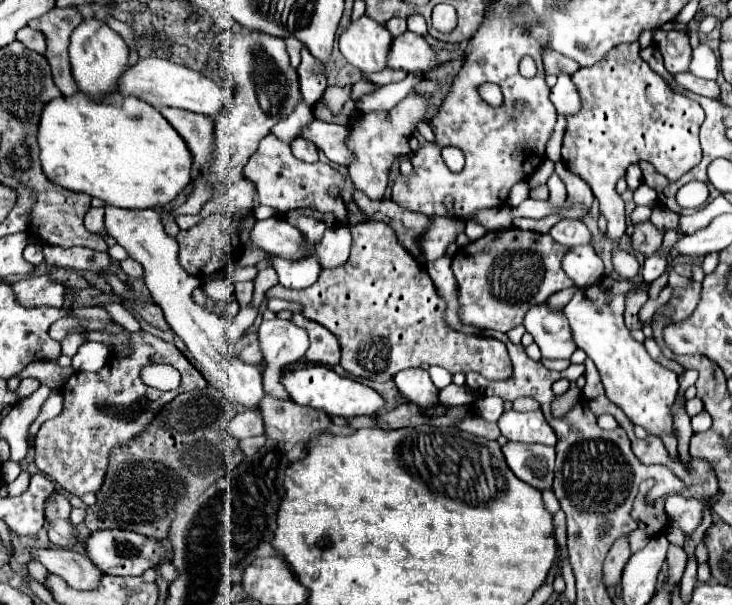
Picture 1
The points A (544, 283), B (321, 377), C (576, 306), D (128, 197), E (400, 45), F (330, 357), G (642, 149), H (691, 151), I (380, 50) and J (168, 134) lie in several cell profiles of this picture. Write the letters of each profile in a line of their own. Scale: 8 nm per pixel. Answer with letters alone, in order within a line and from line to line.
A
B
C
D J
E
F
G H
I

